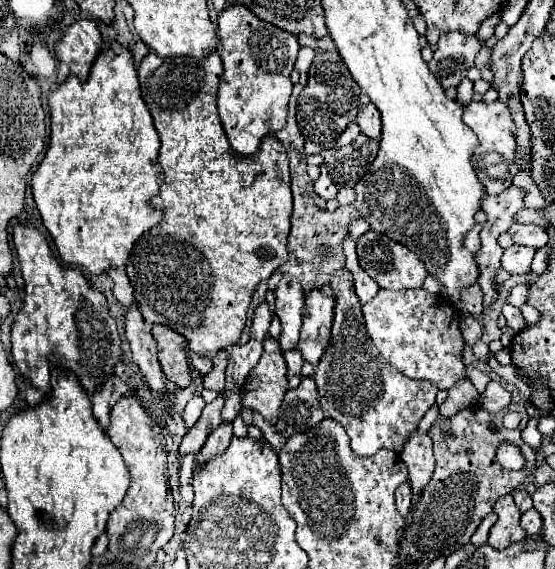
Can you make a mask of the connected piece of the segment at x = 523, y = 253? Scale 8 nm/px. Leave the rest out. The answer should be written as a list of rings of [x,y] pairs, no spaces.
[[[512,244],[502,254],[502,268],[510,274],[526,274],[530,270],[530,262],[534,256],[534,248]]]

